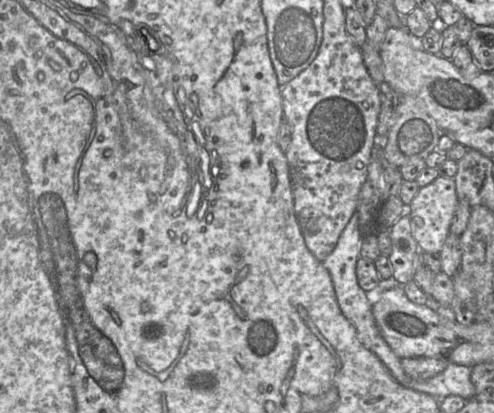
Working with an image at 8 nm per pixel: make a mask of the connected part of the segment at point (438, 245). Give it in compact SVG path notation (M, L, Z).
M439 176L428 185L420 187L409 204L411 230L420 251L440 253L450 233L452 219L458 203L459 199L453 178Z

